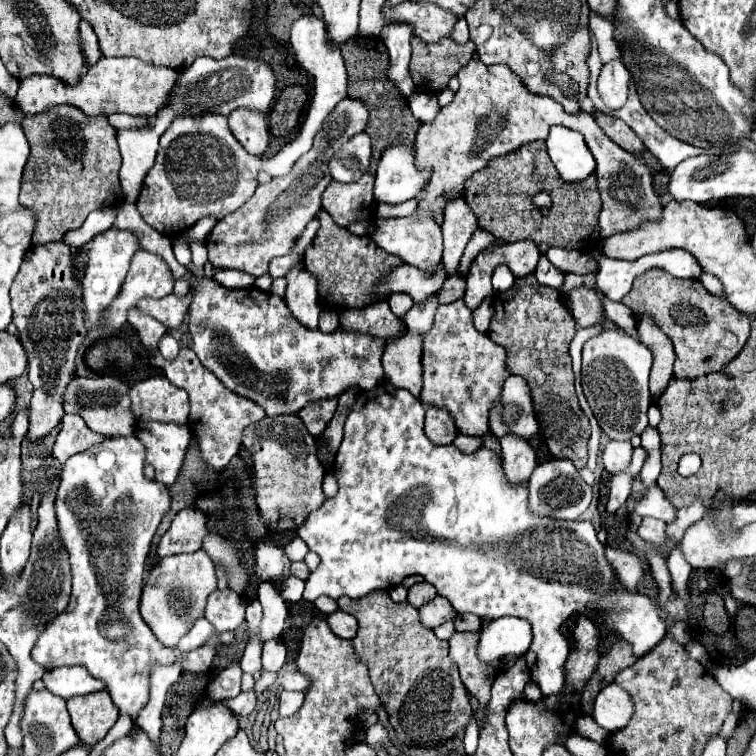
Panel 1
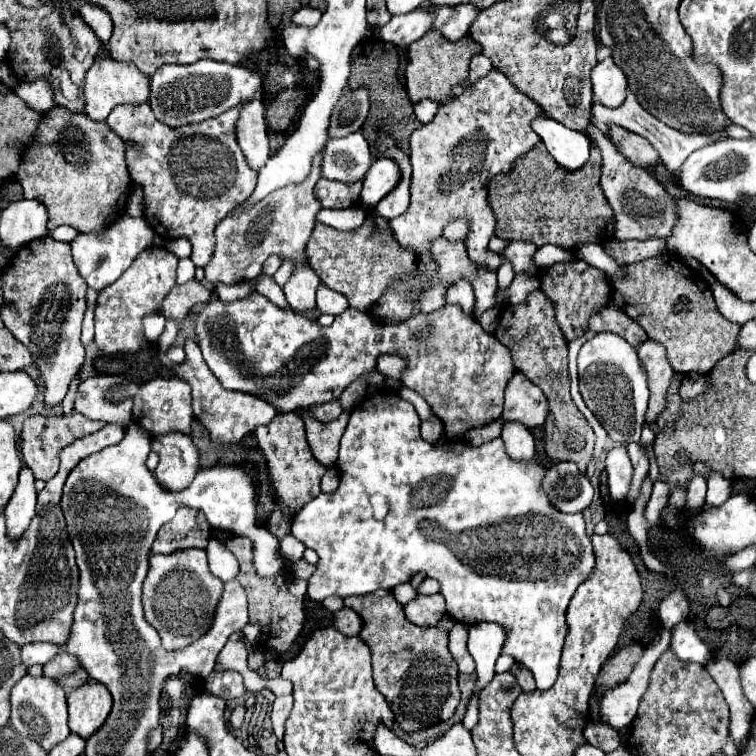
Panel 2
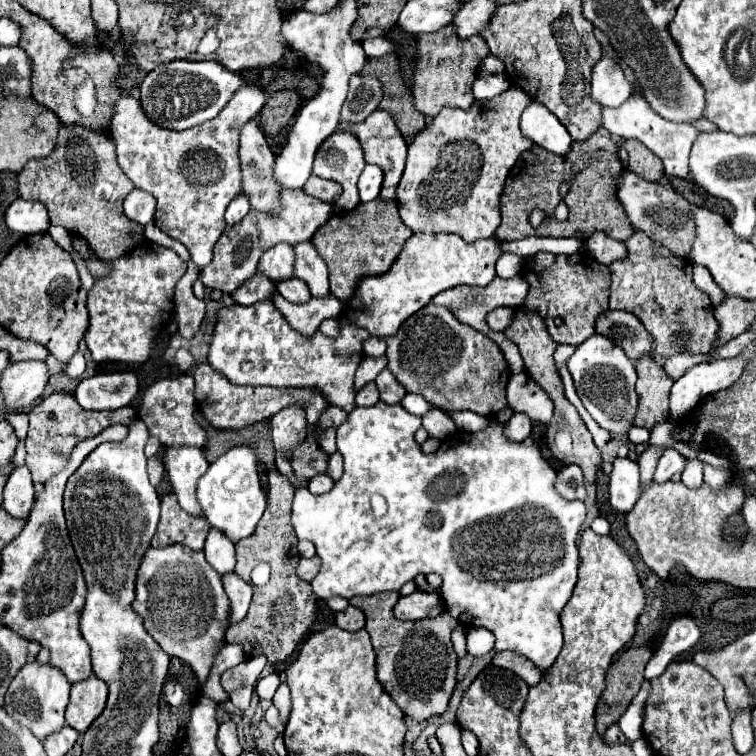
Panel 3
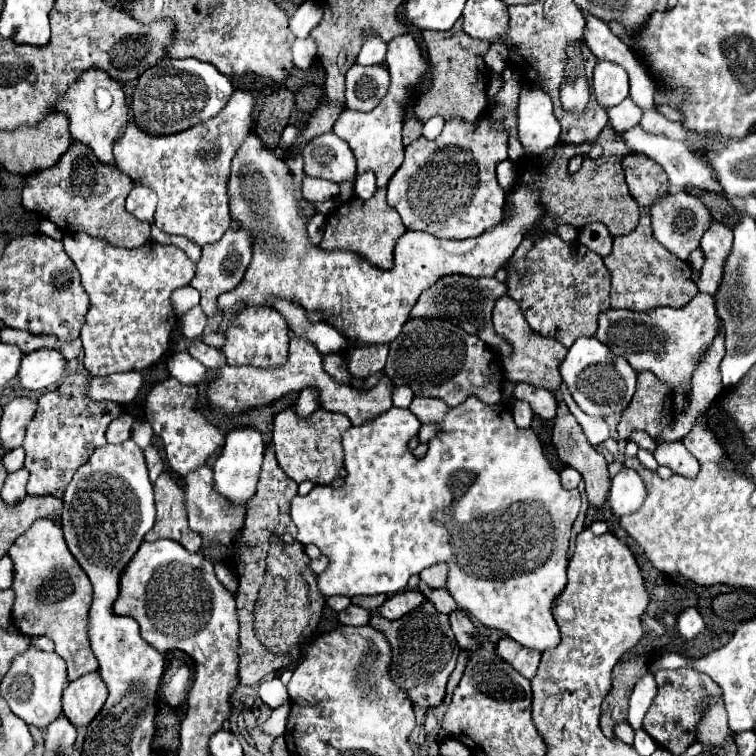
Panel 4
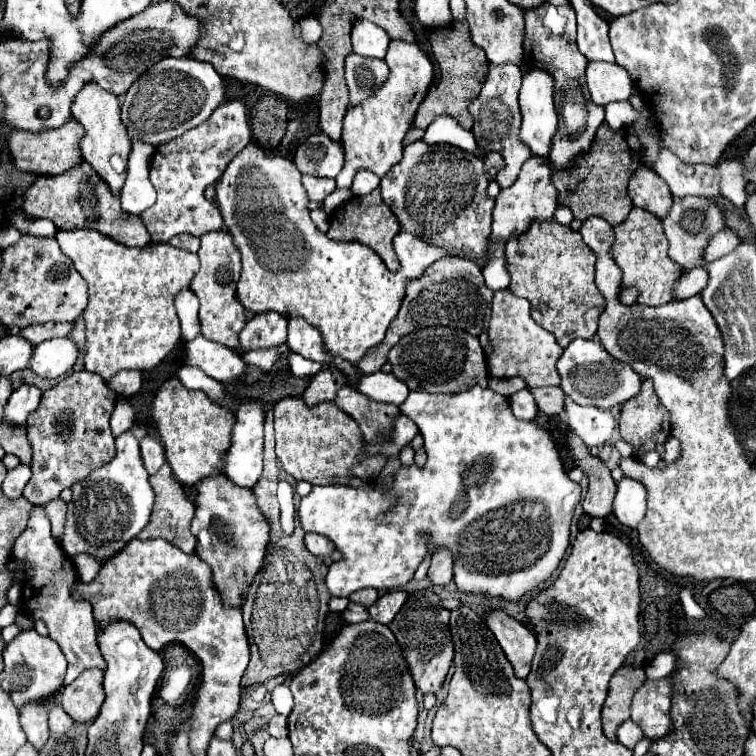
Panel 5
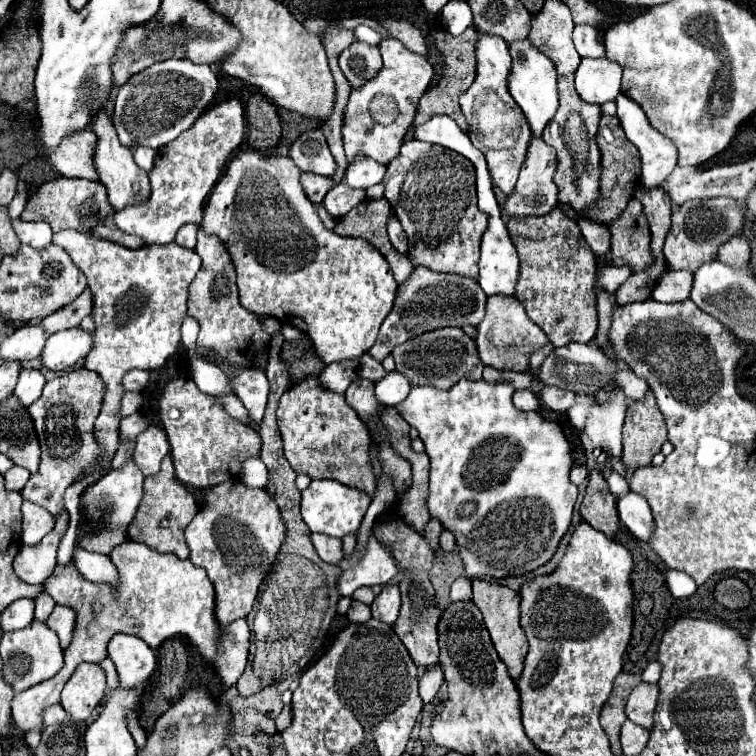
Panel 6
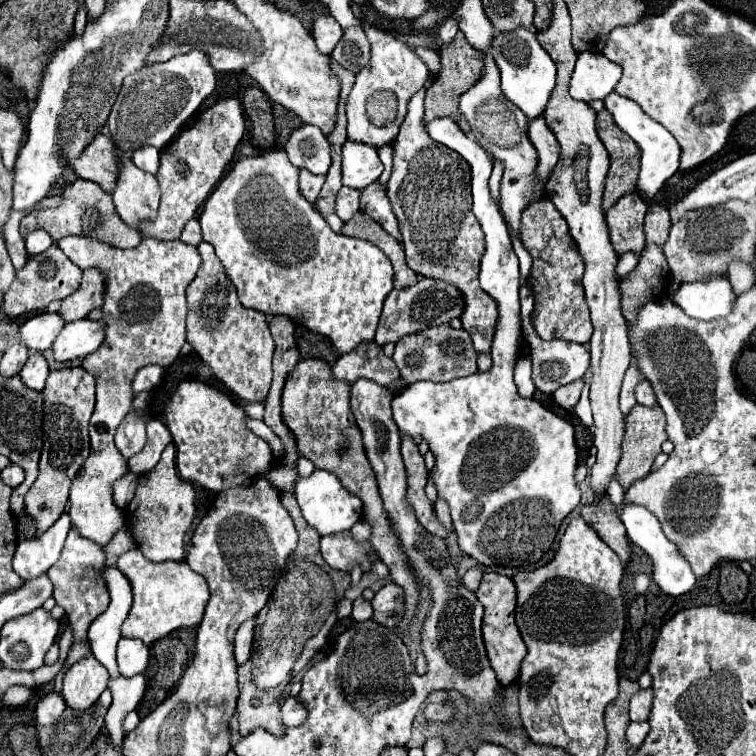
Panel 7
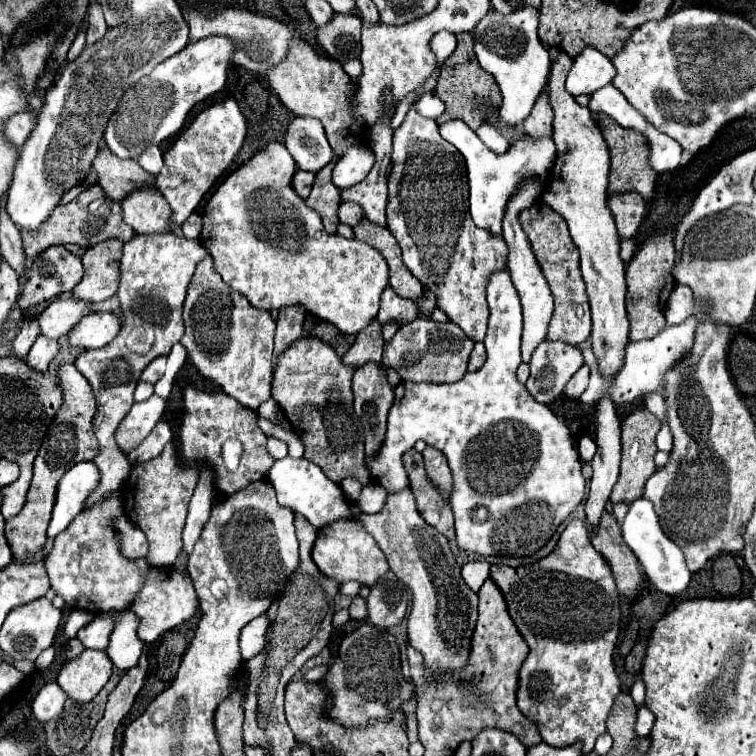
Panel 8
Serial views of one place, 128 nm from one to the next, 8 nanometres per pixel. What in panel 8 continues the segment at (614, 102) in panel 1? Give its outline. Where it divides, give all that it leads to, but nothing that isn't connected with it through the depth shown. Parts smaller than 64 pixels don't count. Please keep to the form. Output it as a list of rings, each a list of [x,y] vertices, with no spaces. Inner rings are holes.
[[[584,48],[580,56],[574,58],[574,64],[566,78],[566,90],[576,94],[592,94],[594,90],[606,86],[612,82],[616,70],[610,64],[610,58],[606,58],[596,48]]]

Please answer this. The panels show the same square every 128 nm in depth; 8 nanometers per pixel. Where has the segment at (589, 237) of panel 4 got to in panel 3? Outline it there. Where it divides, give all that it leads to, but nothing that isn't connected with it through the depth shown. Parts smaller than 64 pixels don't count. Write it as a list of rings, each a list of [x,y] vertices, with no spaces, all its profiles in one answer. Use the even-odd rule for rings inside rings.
[[[596,232],[586,240],[590,256],[598,263],[609,266],[616,260],[623,260],[628,255],[625,244],[608,238],[604,232]]]

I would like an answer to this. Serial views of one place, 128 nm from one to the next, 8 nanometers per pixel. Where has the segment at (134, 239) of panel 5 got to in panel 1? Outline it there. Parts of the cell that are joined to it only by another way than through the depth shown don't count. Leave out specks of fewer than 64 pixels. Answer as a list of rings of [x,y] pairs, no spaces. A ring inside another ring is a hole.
[[[62,104],[62,106],[50,108],[42,114],[36,114],[36,116],[24,116],[22,128],[30,142],[30,156],[24,166],[24,174],[22,174],[20,204],[30,208],[38,218],[38,224],[36,224],[34,236],[32,236],[32,244],[60,242],[62,234],[66,230],[74,230],[76,226],[82,226],[86,216],[92,210],[106,208],[106,206],[118,208],[124,202],[122,186],[118,180],[122,158],[118,152],[116,130],[108,124],[108,120],[104,116],[90,118],[80,108]]]

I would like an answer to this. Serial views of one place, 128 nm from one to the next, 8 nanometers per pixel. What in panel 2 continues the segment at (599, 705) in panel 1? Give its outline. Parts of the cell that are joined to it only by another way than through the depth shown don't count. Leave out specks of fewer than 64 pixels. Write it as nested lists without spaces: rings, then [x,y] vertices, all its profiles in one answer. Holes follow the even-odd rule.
[[[662,630],[650,646],[646,646],[644,656],[632,670],[630,678],[616,688],[608,690],[600,702],[600,712],[604,722],[608,722],[612,728],[620,730],[628,724],[632,724],[632,718],[636,716],[638,702],[648,686],[650,672],[656,664],[656,660],[668,650],[670,644],[670,630]]]

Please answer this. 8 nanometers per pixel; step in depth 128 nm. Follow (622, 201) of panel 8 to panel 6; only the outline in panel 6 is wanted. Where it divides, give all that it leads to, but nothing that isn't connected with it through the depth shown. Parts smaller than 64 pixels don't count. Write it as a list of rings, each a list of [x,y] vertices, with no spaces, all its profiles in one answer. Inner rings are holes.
[[[636,198],[628,202],[620,218],[608,224],[608,230],[612,236],[610,252],[614,266],[628,264],[632,272],[640,272],[652,262],[648,222],[642,204]]]

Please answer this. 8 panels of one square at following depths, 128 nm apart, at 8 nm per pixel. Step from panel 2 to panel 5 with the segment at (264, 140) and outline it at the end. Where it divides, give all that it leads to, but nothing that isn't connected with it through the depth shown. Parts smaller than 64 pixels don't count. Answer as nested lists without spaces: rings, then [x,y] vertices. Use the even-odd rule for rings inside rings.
[[[250,142],[236,158],[232,158],[232,162],[228,164],[226,172],[222,174],[222,178],[218,180],[216,184],[216,204],[220,208],[220,214],[224,218],[224,230],[234,238],[236,242],[236,248],[240,250],[242,254],[242,276],[238,280],[238,290],[236,290],[236,298],[242,302],[242,306],[254,314],[264,314],[264,312],[278,312],[282,314],[284,318],[304,318],[308,324],[312,324],[314,328],[320,330],[322,334],[322,340],[324,340],[324,348],[328,350],[330,356],[334,358],[342,358],[342,360],[348,360],[352,364],[360,362],[360,358],[366,354],[368,348],[372,346],[378,346],[382,340],[384,340],[384,334],[386,334],[386,328],[388,324],[396,318],[398,314],[398,308],[400,308],[400,302],[404,298],[404,288],[406,288],[406,282],[410,278],[420,278],[420,274],[424,272],[424,268],[428,268],[428,264],[436,262],[438,258],[446,258],[448,252],[442,250],[442,248],[434,248],[434,246],[426,246],[420,238],[408,234],[408,232],[398,232],[396,238],[394,238],[394,248],[396,248],[396,254],[398,254],[398,260],[400,260],[400,270],[398,272],[390,272],[385,266],[379,256],[369,247],[359,242],[340,242],[340,240],[332,240],[328,238],[324,232],[320,232],[316,228],[316,224],[312,222],[310,218],[310,210],[308,210],[308,196],[306,196],[306,190],[302,188],[302,182],[300,182],[302,174],[300,170],[294,166],[292,160],[284,158],[284,156],[278,156],[278,154],[272,154],[272,152],[264,152],[264,148],[256,146],[256,142]],[[530,156],[522,170],[518,180],[506,188],[500,190],[500,194],[496,196],[496,206],[494,206],[494,222],[492,222],[492,240],[502,240],[506,242],[510,236],[518,236],[524,230],[528,230],[528,226],[534,220],[548,220],[554,216],[556,208],[558,208],[558,198],[556,198],[556,188],[552,186],[552,168],[550,168],[550,160],[548,158],[536,158]]]

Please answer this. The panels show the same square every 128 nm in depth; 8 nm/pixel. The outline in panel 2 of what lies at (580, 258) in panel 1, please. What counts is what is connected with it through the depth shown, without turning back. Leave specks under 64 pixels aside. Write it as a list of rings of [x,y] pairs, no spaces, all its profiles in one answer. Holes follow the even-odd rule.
[[[548,244],[548,246],[540,246],[540,248],[536,250],[536,254],[534,254],[534,264],[536,264],[538,268],[548,268],[548,266],[552,266],[552,264],[556,264],[556,262],[568,262],[568,260],[572,260],[572,258],[574,258],[572,252],[560,248],[560,246]]]

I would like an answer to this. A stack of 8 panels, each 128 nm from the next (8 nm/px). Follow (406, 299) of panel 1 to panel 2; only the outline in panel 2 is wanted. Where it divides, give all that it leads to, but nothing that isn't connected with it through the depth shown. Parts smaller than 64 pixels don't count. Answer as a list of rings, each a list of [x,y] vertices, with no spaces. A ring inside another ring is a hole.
[[[492,70],[488,76],[480,78],[472,84],[472,90],[460,94],[456,100],[440,106],[434,120],[424,124],[410,136],[410,164],[412,164],[412,182],[410,182],[410,206],[408,210],[390,220],[394,238],[402,244],[412,248],[416,254],[424,254],[428,244],[440,236],[444,226],[452,222],[452,218],[468,218],[468,238],[464,240],[468,246],[468,254],[474,262],[488,260],[488,240],[494,236],[496,218],[492,208],[488,206],[488,182],[496,174],[506,174],[514,162],[524,156],[530,148],[534,148],[540,138],[530,128],[530,120],[542,116],[544,112],[540,106],[522,94],[500,70]],[[513,241],[513,245],[507,246],[506,252],[500,254],[500,262],[507,259],[511,262],[515,274],[527,272],[534,276],[537,267],[532,264],[532,256],[536,252],[536,246],[531,242]]]

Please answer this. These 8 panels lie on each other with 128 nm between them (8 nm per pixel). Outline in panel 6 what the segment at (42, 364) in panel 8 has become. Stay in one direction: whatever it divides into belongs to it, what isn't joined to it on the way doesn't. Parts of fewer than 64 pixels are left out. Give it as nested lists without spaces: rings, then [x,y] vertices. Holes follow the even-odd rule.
[[[24,368],[20,372],[20,378],[18,378],[18,384],[16,384],[16,390],[14,394],[18,396],[18,400],[22,402],[22,406],[30,406],[34,400],[40,398],[42,394],[42,388],[44,388],[44,376],[40,370],[34,370],[34,368]]]

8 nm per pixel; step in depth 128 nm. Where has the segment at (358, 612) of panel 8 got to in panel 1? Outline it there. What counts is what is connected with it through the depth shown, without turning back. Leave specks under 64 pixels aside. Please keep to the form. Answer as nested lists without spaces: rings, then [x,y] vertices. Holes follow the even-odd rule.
[[[336,610],[334,614],[330,614],[328,616],[328,624],[330,624],[332,632],[336,636],[340,636],[340,638],[352,640],[356,636],[356,632],[358,632],[356,618],[352,614],[348,614],[348,612],[342,612],[342,610]]]

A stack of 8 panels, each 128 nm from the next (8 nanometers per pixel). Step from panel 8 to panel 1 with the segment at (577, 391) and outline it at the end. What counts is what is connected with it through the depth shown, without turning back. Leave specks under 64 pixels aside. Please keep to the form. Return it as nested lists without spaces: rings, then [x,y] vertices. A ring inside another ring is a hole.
[[[510,376],[504,382],[500,404],[492,408],[490,432],[496,438],[506,434],[518,434],[530,438],[538,430],[536,412],[532,406],[532,396],[528,392],[528,382],[520,376]]]

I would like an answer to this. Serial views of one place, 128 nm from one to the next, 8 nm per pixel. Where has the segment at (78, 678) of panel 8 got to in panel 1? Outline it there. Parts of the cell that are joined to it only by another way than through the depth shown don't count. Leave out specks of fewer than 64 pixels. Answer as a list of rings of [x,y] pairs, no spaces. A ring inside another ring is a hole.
[[[106,690],[70,698],[68,712],[78,738],[86,746],[102,740],[118,720],[118,708]]]

